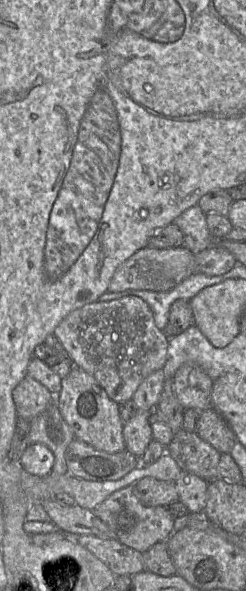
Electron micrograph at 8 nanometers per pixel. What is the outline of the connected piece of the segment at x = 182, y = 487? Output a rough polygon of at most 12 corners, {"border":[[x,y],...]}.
{"border":[[182,470],[175,484],[188,511],[202,513],[209,481]]}

